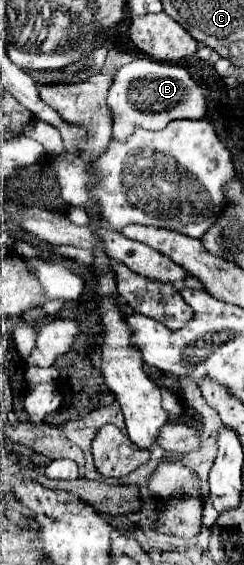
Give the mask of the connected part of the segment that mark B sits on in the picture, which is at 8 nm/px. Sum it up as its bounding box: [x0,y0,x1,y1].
[107,57,211,141]

